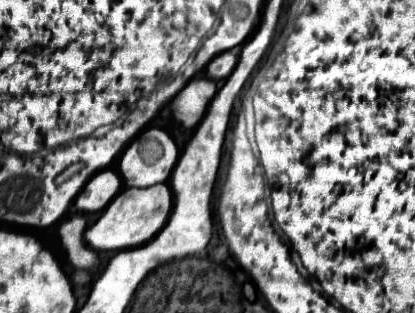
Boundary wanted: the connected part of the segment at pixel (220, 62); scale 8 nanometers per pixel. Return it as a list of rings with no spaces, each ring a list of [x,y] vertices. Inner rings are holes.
[[[242,46],[218,54],[218,56],[216,56],[208,66],[206,66],[206,74],[208,74],[212,80],[216,80],[216,82],[228,78],[228,76],[232,74],[232,70],[236,68],[236,64],[238,64],[240,50],[242,50]]]

